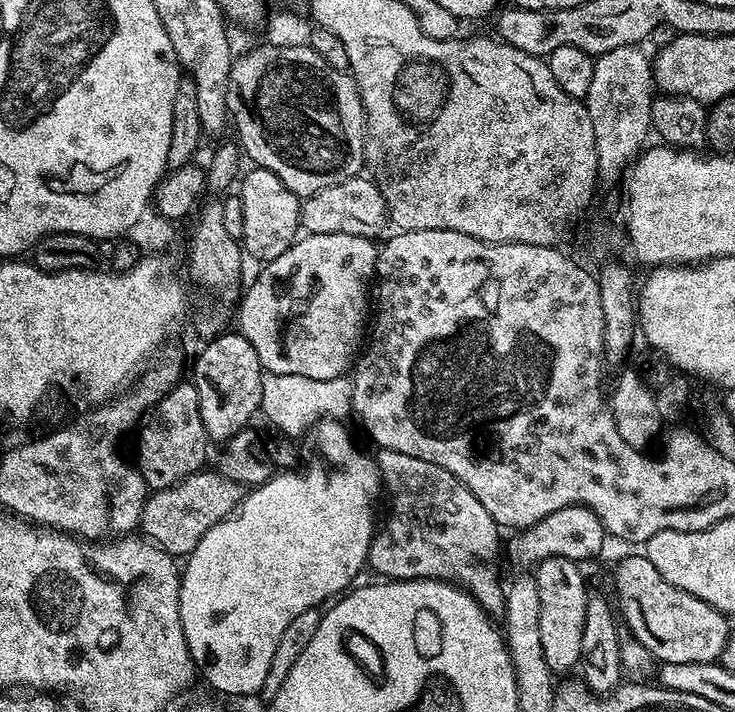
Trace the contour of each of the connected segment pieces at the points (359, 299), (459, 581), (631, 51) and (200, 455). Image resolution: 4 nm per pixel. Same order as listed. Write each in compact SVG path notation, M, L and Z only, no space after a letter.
M308 234L303 238L297 239L296 243L290 246L278 258L267 261L260 272L260 277L248 288L248 293L239 301L240 304L240 325L238 331L241 336L246 337L250 346L254 346L254 351L258 354L258 362L264 367L265 372L274 374L302 374L302 378L320 378L329 380L345 375L353 367L358 353L362 348L362 341L366 336L366 324L364 328L364 319L370 316L370 292L368 296L368 283L373 283L376 274L376 254L377 245L369 237L355 236L354 234Z
M381 451L379 455L382 488L386 496L388 492L388 517L384 520L384 531L377 531L372 537L367 567L380 575L377 577L388 580L447 580L470 593L485 612L503 613L506 588L503 583L500 585L500 576L491 564L500 548L502 532L496 520L486 514L486 506L454 474L434 462L401 452Z
M637 45L619 47L595 59L593 81L584 101L594 126L597 177L603 187L617 185L652 130L654 77L651 59L641 50Z
M181 382L172 385L170 394L166 394L153 406L139 432L140 449L134 455L134 460L149 489L159 490L174 486L207 465L204 463L208 460L210 441L206 426L202 426L200 399L195 383Z

